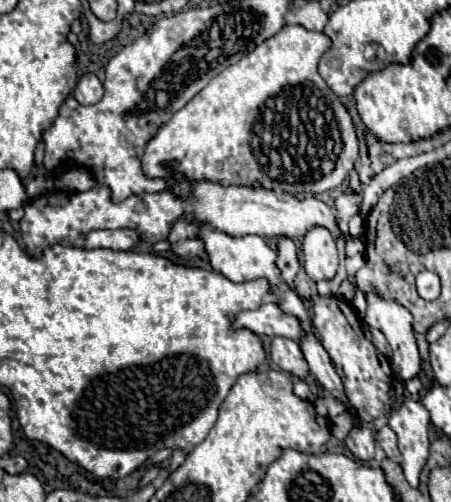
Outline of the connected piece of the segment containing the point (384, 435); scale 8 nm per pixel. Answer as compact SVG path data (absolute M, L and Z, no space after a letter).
M384 426L382 430L376 432L376 442L380 444L380 448L386 452L386 456L388 456L390 460L394 460L394 462L400 460L400 450L398 450L396 434L394 434L388 426Z

